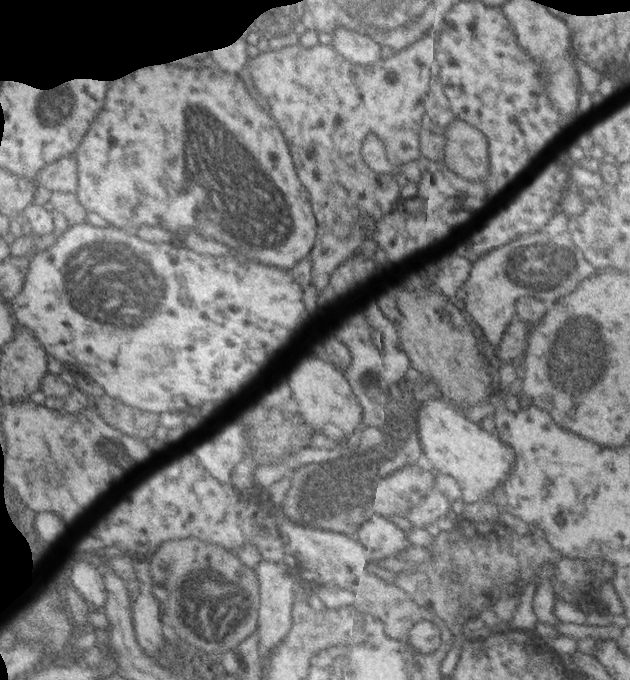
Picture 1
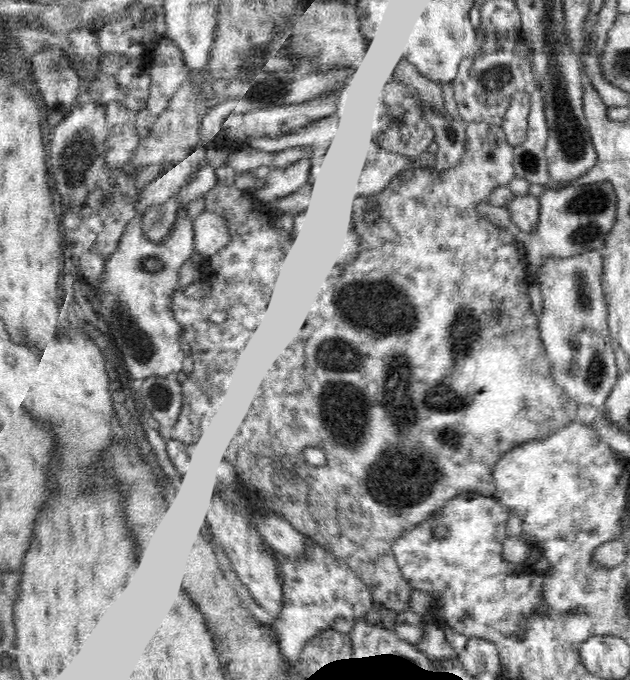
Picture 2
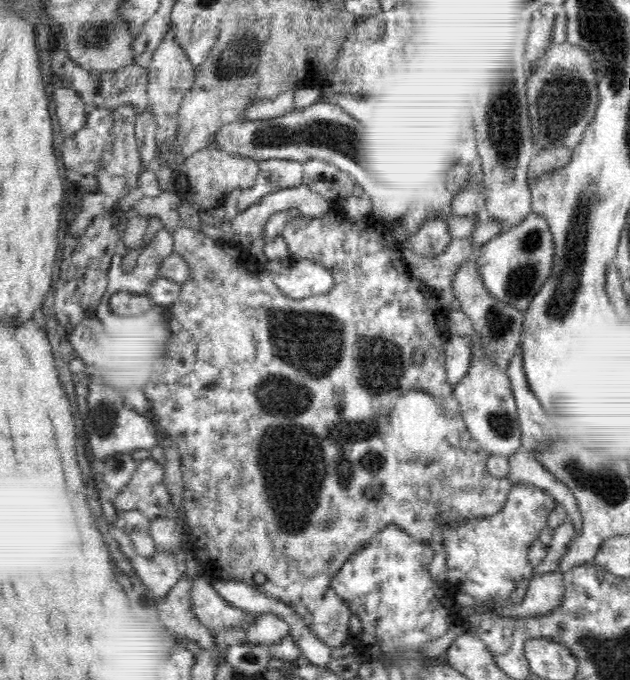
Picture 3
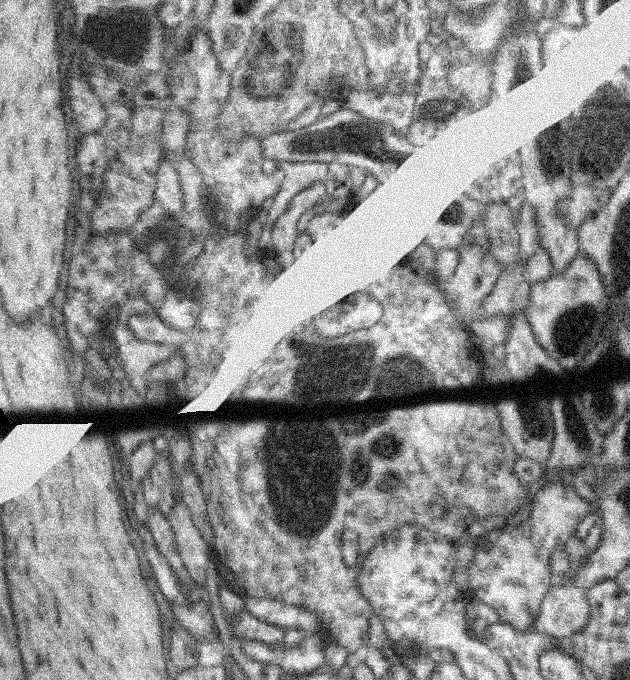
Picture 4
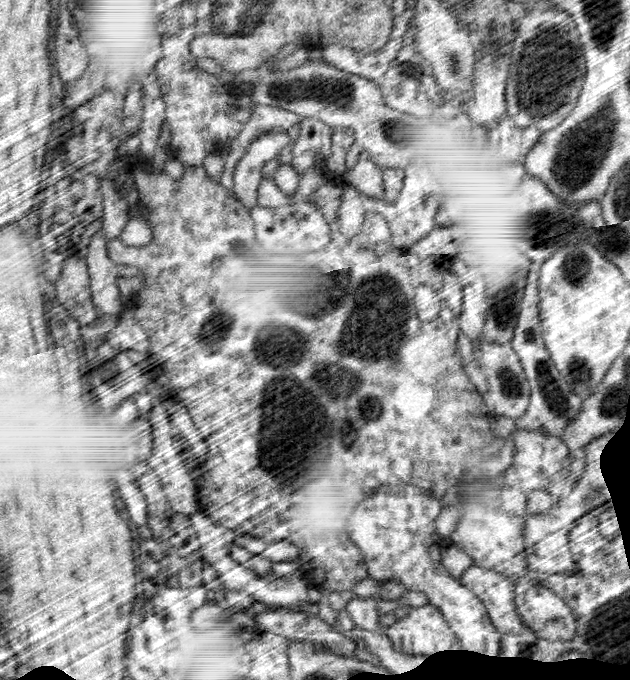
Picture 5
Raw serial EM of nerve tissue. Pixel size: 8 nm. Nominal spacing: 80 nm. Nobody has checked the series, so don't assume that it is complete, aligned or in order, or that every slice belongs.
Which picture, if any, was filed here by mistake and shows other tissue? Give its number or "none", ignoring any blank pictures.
1

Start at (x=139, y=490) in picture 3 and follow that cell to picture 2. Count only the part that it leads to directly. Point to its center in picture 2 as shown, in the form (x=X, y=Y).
(x=391, y=360)

